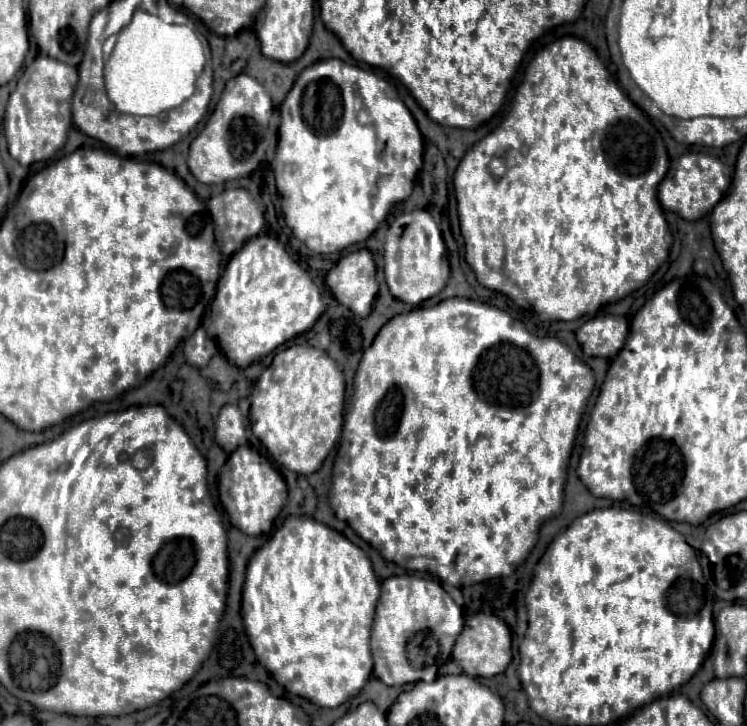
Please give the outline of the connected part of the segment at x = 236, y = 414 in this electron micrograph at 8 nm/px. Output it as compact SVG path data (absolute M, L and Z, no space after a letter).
M234 404L222 406L216 422L216 434L214 434L216 442L224 446L224 450L230 454L244 442L244 436L246 436L246 426L238 406Z

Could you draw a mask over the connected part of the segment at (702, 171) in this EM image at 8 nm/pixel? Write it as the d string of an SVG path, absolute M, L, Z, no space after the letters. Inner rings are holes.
M690 152L672 160L668 172L658 186L662 208L676 212L684 220L700 220L702 216L706 216L730 187L730 179L724 174L722 165L717 157L700 152Z

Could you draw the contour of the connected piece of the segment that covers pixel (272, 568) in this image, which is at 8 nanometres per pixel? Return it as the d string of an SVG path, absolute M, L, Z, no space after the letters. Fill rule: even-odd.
M292 516L260 550L256 550L246 568L242 618L258 662L266 666L278 684L316 706L336 708L352 696L358 696L372 674L370 635L378 596L380 580L362 548L314 518Z

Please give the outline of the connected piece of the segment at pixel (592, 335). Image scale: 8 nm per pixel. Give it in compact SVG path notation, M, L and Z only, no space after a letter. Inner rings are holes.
M596 316L582 324L576 338L586 356L614 358L628 336L628 320L624 316Z

